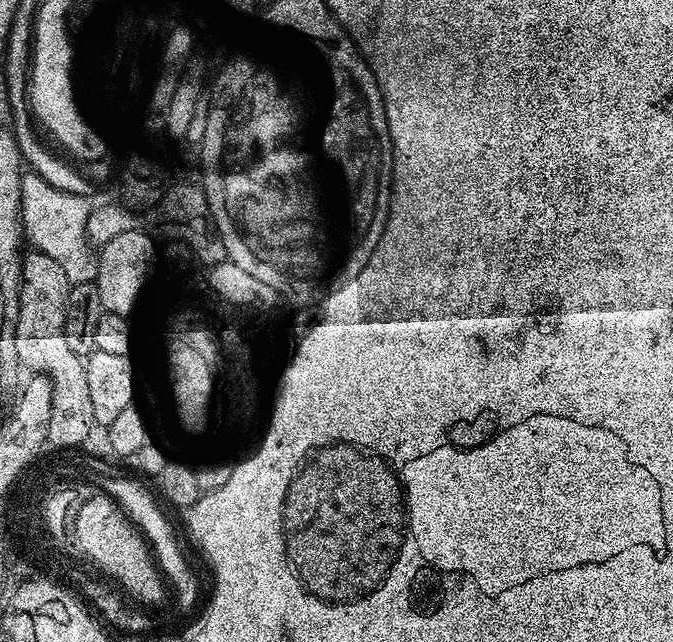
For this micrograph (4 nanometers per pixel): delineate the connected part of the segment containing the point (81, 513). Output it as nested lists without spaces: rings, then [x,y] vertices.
[[[105,494],[97,495],[89,495],[83,501],[81,510],[78,511],[76,536],[79,546],[82,546],[84,556],[88,560],[95,557],[101,564],[104,564],[105,568],[113,572],[113,575],[118,578],[116,584],[121,589],[124,587],[132,595],[130,597],[140,602],[158,602],[160,588],[166,583],[166,580],[158,567],[157,561],[154,559],[153,549],[142,535],[140,529],[129,520],[127,512],[115,500],[112,500],[111,497]]]

